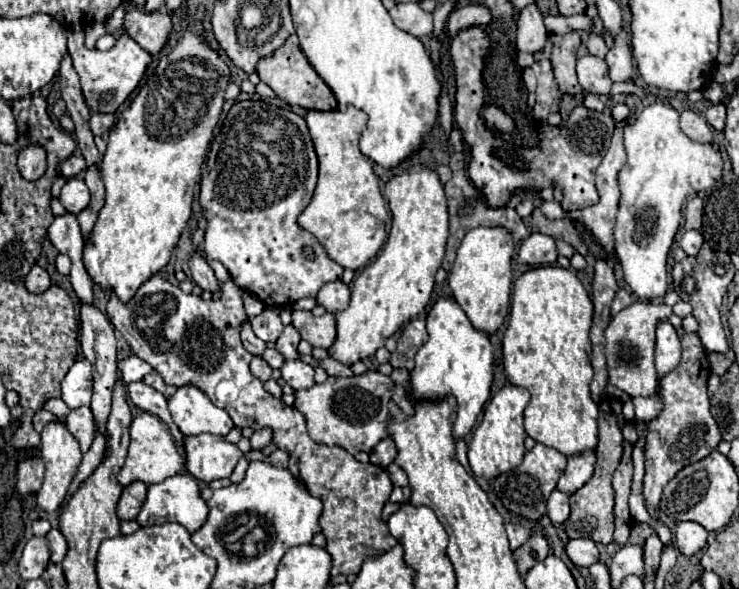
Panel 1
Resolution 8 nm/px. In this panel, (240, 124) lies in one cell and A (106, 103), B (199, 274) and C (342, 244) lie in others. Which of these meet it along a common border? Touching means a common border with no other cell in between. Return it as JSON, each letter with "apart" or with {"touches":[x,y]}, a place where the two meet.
{"A":"apart","B":{"touches":[203,255]},"C":{"touches":[312,197]}}

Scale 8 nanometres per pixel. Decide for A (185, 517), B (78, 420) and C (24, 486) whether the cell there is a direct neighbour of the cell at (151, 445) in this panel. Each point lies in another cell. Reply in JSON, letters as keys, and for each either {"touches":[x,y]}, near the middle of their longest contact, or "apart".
{"A":{"touches":[166,477]},"B":"apart","C":"apart"}

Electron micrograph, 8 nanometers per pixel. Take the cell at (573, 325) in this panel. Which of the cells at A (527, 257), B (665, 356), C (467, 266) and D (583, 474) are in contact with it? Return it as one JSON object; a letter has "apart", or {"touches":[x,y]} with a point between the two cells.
{"A":{"touches":[542,265]},"B":"apart","C":{"touches":[510,298]},"D":{"touches":[580,452]}}

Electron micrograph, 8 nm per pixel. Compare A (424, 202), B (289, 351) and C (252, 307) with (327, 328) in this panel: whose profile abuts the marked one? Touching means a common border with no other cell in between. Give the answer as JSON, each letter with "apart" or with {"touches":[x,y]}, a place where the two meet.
{"A":{"touches":[336,332]},"B":{"touches":[296,330]},"C":"apart"}

